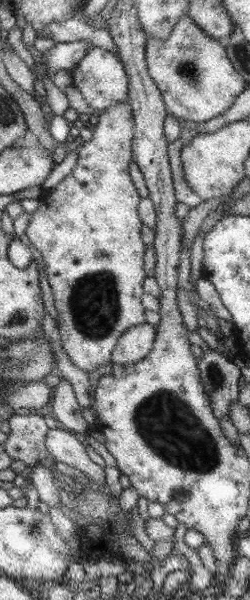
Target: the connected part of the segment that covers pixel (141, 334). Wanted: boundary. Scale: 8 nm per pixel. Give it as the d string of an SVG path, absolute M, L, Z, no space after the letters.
M134 325L121 337L114 349L113 364L129 365L141 361L154 347L157 329L154 325Z

